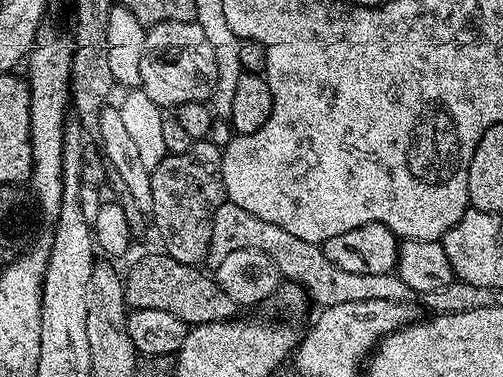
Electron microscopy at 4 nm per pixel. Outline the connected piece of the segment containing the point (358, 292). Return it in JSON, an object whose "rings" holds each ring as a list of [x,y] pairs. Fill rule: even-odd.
{"rings":[[[225,202],[222,206],[218,206],[218,210],[214,214],[214,234],[210,234],[210,250],[206,261],[209,269],[216,269],[222,262],[222,258],[234,254],[234,250],[246,250],[253,248],[262,254],[266,254],[266,258],[270,258],[276,263],[276,269],[279,270],[281,277],[285,281],[293,284],[303,284],[311,303],[313,305],[320,304],[321,309],[330,306],[342,306],[342,302],[370,302],[374,298],[382,298],[390,302],[404,302],[409,299],[410,293],[408,287],[400,281],[399,276],[392,272],[386,274],[358,274],[357,272],[347,272],[338,266],[334,266],[334,262],[330,262],[330,258],[326,258],[323,247],[310,242],[302,242],[302,238],[294,238],[294,234],[282,230],[282,226],[274,226],[274,222],[262,222],[262,218],[254,218],[254,214],[250,214],[250,210],[242,210],[242,206],[231,202]]]}

